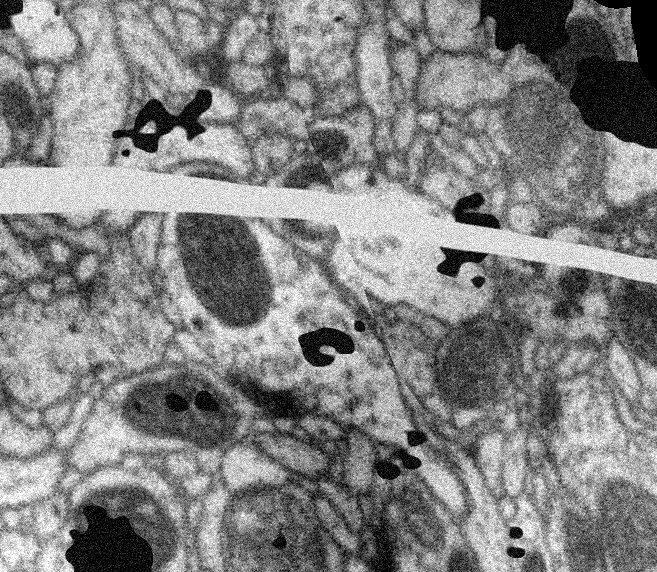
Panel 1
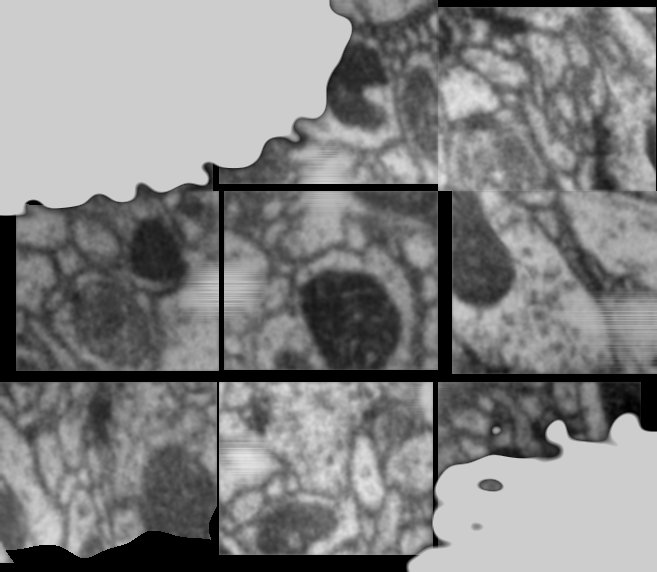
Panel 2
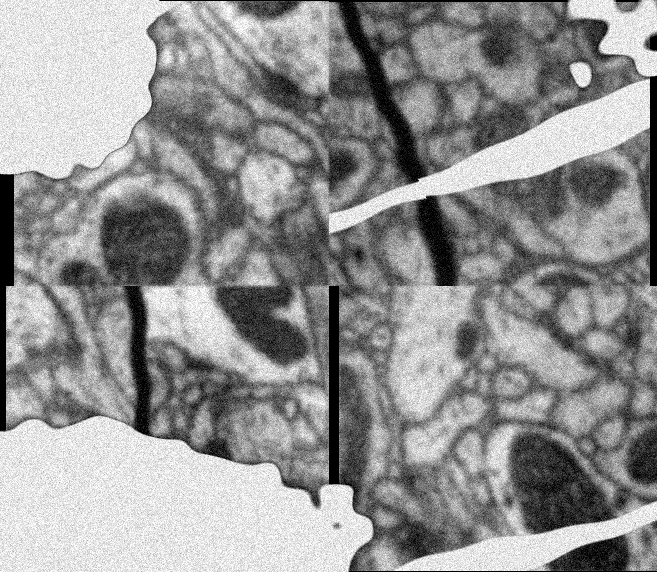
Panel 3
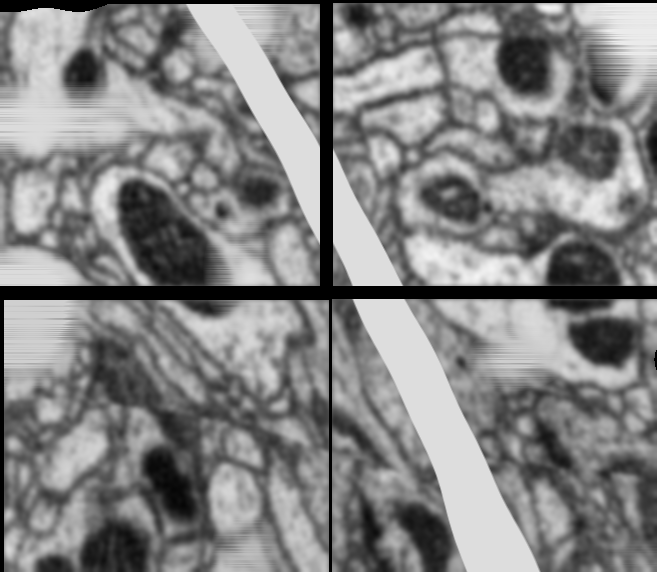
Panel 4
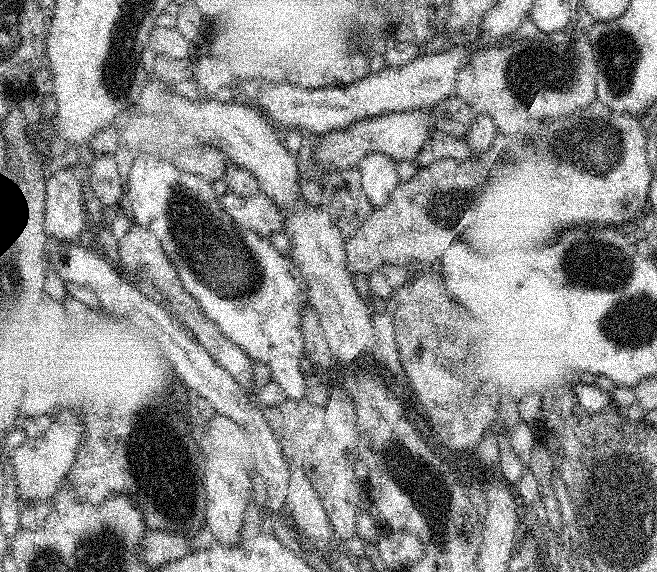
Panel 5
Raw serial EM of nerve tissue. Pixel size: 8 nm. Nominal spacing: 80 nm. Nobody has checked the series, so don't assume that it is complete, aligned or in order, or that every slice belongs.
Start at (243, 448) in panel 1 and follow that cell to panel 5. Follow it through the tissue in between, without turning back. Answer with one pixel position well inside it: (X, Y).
(228, 486)

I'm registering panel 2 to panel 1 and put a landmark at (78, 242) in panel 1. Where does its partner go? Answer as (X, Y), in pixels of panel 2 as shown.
(506, 393)

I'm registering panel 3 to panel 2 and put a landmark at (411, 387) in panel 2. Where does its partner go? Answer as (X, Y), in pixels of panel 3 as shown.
(396, 31)

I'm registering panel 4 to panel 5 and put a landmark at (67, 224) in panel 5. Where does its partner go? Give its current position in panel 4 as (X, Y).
(25, 225)

